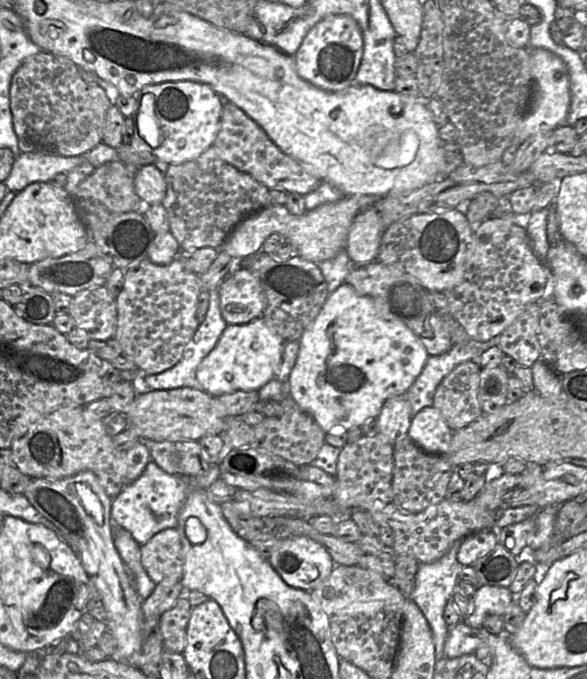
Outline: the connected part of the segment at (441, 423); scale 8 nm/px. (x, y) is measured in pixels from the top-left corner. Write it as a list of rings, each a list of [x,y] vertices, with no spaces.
[[[430,406],[422,408],[412,417],[407,435],[422,451],[446,456],[453,431],[440,411]]]

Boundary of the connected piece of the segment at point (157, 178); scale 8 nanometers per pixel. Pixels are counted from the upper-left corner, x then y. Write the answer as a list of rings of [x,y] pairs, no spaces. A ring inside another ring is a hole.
[[[154,164],[141,166],[134,172],[134,188],[144,205],[161,204],[167,189],[164,174]]]

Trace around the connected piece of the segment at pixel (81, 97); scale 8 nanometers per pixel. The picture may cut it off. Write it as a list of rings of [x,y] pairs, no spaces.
[[[41,51],[28,57],[12,77],[10,109],[18,140],[29,140],[37,150],[62,157],[85,154],[102,143],[105,117],[112,100],[106,90],[85,82],[68,58]]]

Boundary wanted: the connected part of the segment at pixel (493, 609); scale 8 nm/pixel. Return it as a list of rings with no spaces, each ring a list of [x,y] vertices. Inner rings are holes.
[[[480,586],[473,595],[473,611],[463,622],[473,628],[482,628],[489,615],[503,616],[515,601],[515,595],[505,587]]]

